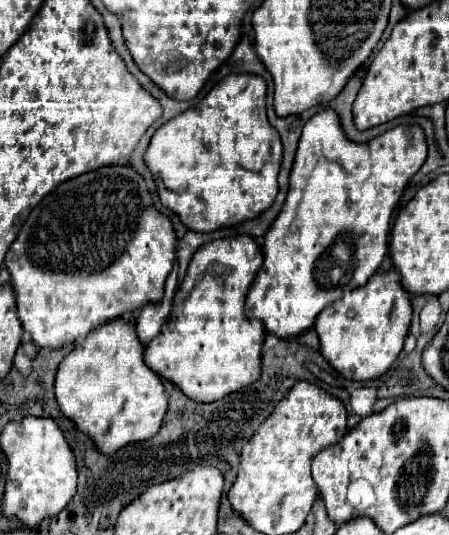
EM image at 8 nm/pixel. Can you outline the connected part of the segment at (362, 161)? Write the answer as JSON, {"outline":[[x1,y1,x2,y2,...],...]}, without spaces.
{"outline":[[322,110,318,112,316,116,312,116,308,120,308,124,304,126,302,130,302,138,300,138,300,144,298,144,298,150,296,150,296,158,294,158,294,166,290,170,290,188,288,188,288,196,286,196,286,202,278,214,278,218,272,222,270,230,266,232,264,236,264,244,262,244,262,256,264,256,264,262,248,290,248,296,246,296,246,316,250,320,258,320,264,324,264,330,268,334,274,334,278,338,292,338,292,336,298,336,302,334,304,330,308,330,316,316,322,312,322,308,330,306,332,302,336,302,338,298,342,298,346,292,352,292,360,286,364,286,370,276,378,270,382,258,386,256,388,252,388,230,390,230,390,218,392,218,392,210,394,206,398,204,402,192,404,192,404,186,408,184,408,180,420,170,420,166,424,164,426,160,426,138,424,138,424,132,420,126,412,124,412,126,396,126,394,130,388,130,386,134,366,142,366,144,354,144,346,138,346,134,342,134,342,128,338,126,338,116,334,114,334,110]]}

